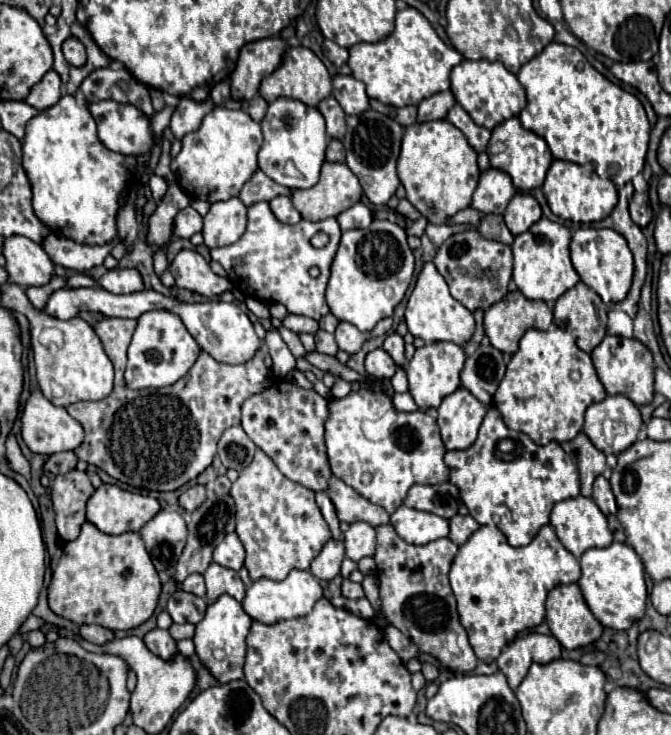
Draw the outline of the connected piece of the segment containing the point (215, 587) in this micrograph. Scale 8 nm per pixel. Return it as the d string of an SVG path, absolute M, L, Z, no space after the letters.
M212 563L212 565L206 569L204 579L206 579L206 589L208 589L208 595L206 595L208 605L212 605L212 601L216 601L216 597L220 597L220 595L230 595L230 597L234 597L238 603L244 601L246 585L242 583L242 579L238 577L236 571Z

